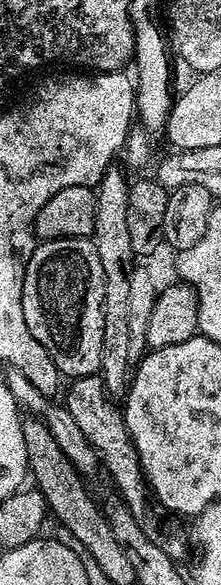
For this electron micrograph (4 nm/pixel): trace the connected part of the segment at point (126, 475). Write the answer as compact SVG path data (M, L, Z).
M100 374L74 378L70 385L67 399L65 399L67 410L88 441L94 446L102 466L104 469L106 467L111 475L117 487L116 492L126 502L130 508L130 513L138 518L145 516L147 505L141 500L141 490L146 490L146 477L140 467L139 456L128 433L127 425L124 423L120 406L110 396L107 396L103 378Z

